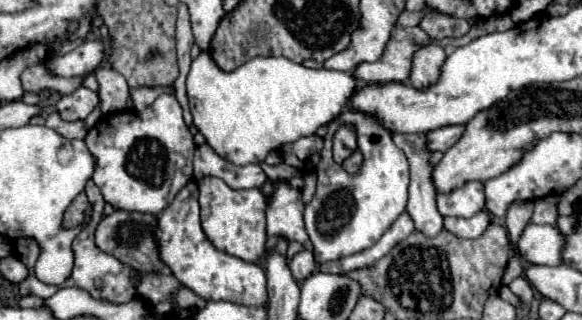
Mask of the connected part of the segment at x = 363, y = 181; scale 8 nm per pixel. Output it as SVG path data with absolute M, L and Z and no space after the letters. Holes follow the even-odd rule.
M345 110L329 124L329 132L323 140L325 146L317 166L317 192L305 206L305 228L315 246L313 254L319 264L373 246L373 242L381 238L381 234L397 220L397 216L405 212L409 186L407 156L393 144L391 132L381 126L375 116L357 110ZM341 124L353 124L357 130L357 144L359 152L363 154L363 164L355 174L349 174L343 170L343 166L335 164L331 154L331 138Z

